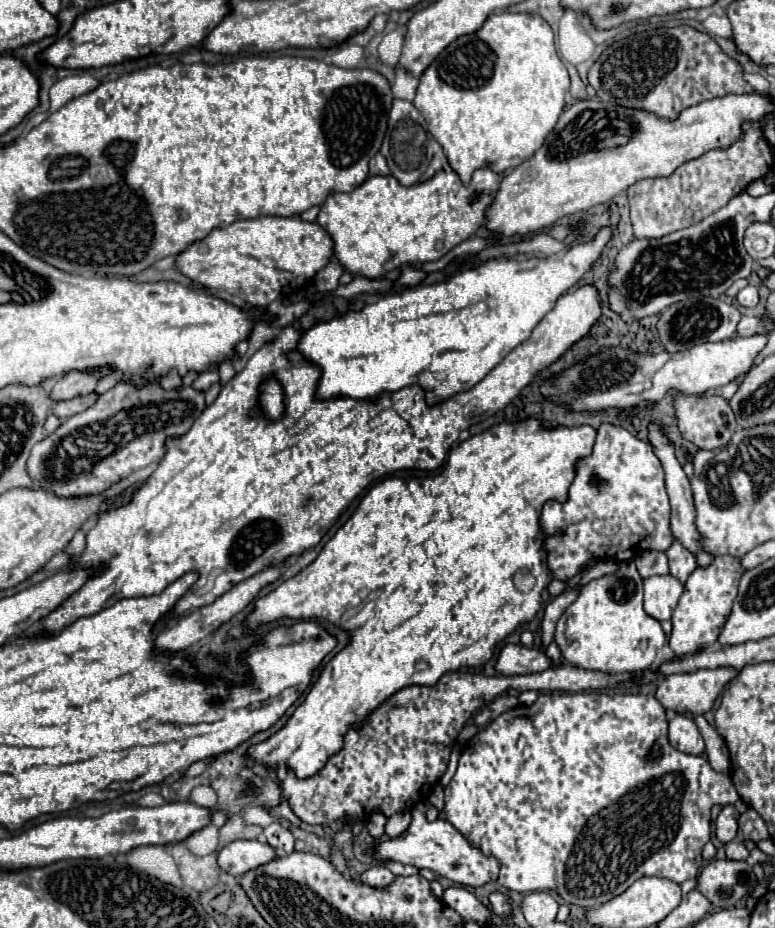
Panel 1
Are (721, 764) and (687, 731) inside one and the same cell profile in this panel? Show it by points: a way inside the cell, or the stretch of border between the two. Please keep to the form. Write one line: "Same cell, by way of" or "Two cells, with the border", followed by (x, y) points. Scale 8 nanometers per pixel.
Two cells, with the border (694, 719), (705, 742), (704, 754)

